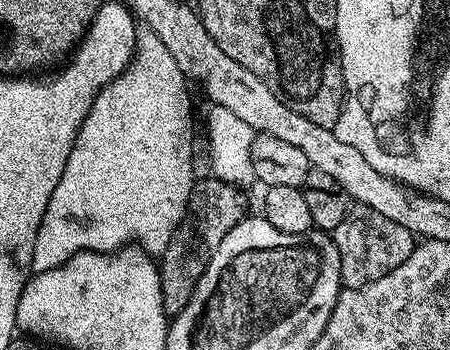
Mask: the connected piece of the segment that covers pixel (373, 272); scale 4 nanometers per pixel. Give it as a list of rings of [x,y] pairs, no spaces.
[[[361,205],[351,206],[350,212],[336,225],[332,232],[336,249],[340,251],[340,277],[343,288],[372,285],[372,281],[380,281],[380,277],[388,277],[396,265],[404,265],[414,252],[416,236],[404,225],[396,225],[396,221],[388,221],[384,213],[376,213],[376,209]]]

